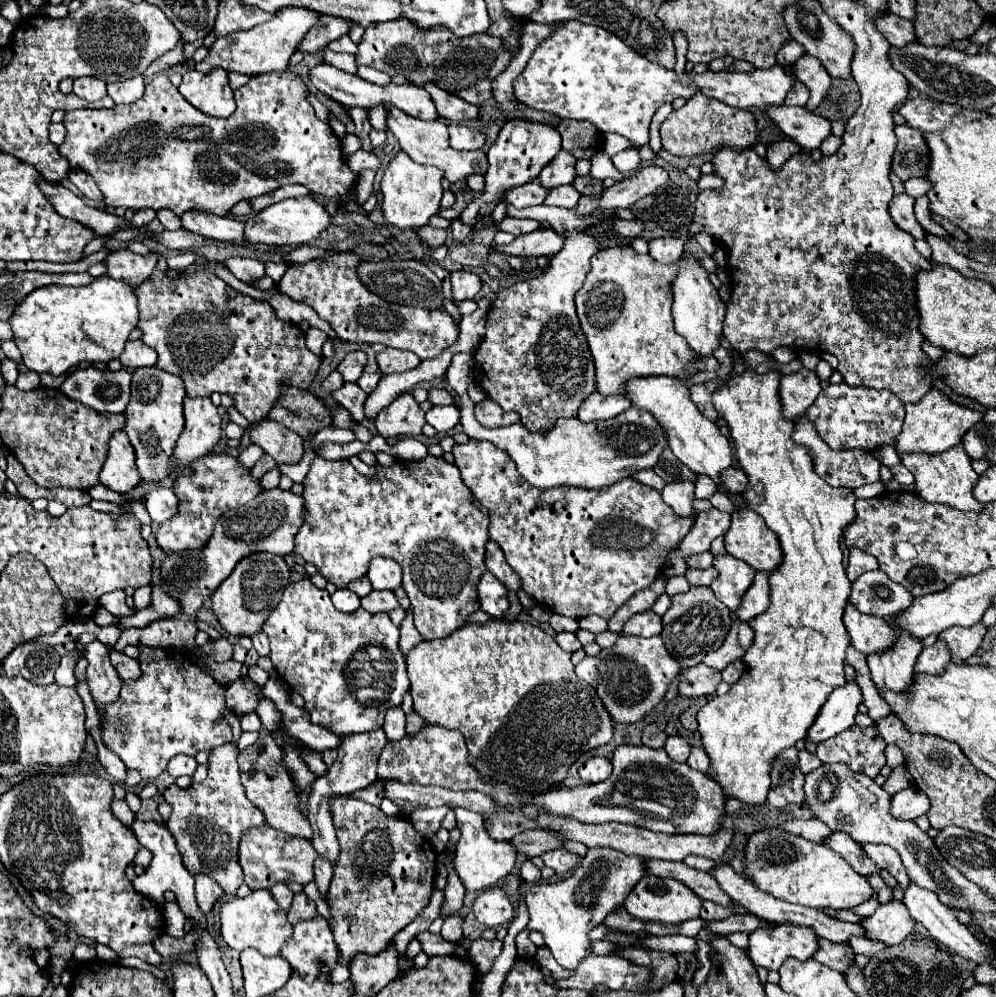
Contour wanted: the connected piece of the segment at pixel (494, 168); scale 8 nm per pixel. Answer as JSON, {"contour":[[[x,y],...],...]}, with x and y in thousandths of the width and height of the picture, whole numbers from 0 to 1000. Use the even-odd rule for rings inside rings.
{"contour":[[[512,119],[504,129],[500,139],[496,141],[496,145],[492,147],[492,151],[488,153],[490,157],[490,172],[486,176],[488,180],[488,192],[484,198],[476,200],[476,204],[472,204],[466,214],[462,216],[464,224],[476,226],[478,224],[478,214],[480,210],[490,204],[490,202],[502,202],[504,194],[508,190],[532,184],[534,180],[540,178],[540,174],[558,157],[558,153],[562,151],[562,137],[560,131],[552,125],[544,125],[544,123],[536,123],[536,121],[526,121],[526,119]]]}

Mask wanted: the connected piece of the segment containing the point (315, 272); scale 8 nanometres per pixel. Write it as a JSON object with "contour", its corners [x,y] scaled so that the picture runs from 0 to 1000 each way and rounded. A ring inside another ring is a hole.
{"contour":[[[355,252],[335,254],[327,260],[315,260],[309,264],[291,266],[277,290],[289,296],[293,302],[311,306],[321,320],[329,322],[333,330],[345,342],[355,344],[382,344],[386,348],[416,352],[422,360],[440,358],[460,338],[460,328],[448,312],[430,312],[424,308],[406,308],[390,304],[373,294],[359,278],[361,256]]]}

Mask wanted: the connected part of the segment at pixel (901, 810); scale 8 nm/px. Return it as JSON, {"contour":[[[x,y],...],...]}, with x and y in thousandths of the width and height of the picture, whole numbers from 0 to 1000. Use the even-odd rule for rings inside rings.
{"contour":[[[918,789],[906,791],[900,797],[896,797],[894,805],[894,817],[908,823],[918,823],[924,817],[930,817],[930,811],[934,809],[932,799]]]}

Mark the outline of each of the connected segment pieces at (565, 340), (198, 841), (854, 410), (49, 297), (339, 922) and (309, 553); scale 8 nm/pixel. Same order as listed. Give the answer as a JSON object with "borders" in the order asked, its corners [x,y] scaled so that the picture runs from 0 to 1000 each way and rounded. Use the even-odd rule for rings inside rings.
{"borders":[[[[651,165],[637,178],[606,190],[600,198],[584,196],[578,210],[552,206],[526,210],[516,206],[508,208],[510,218],[552,222],[554,230],[568,240],[564,250],[554,258],[552,268],[542,278],[536,278],[534,282],[520,282],[500,294],[488,318],[488,336],[476,352],[476,382],[486,388],[488,396],[506,412],[518,412],[522,416],[522,424],[532,434],[550,434],[558,420],[576,418],[586,398],[596,394],[596,362],[592,362],[588,338],[582,330],[576,308],[576,296],[594,270],[594,256],[604,250],[604,242],[610,242],[616,236],[614,230],[594,232],[606,222],[606,218],[596,218],[596,214],[608,212],[612,218],[620,218],[618,214],[622,210],[631,210],[641,200],[657,194],[669,182],[669,170]]],[[[231,743],[211,753],[209,779],[203,785],[191,787],[189,791],[181,791],[179,787],[171,787],[165,793],[165,801],[173,807],[173,815],[169,825],[169,834],[173,836],[177,850],[183,858],[187,872],[195,876],[207,876],[215,880],[215,884],[225,892],[227,898],[235,898],[237,892],[245,886],[243,872],[239,868],[239,844],[247,829],[265,827],[265,819],[261,811],[255,811],[247,797],[243,795],[241,777],[239,777],[239,745]],[[223,763],[231,763],[225,767]]],[[[849,384],[831,386],[817,406],[809,412],[817,422],[821,436],[835,450],[869,450],[878,452],[884,446],[898,446],[898,436],[904,434],[908,422],[908,404],[898,398],[898,394],[873,390],[873,388],[853,388]]],[[[96,278],[92,286],[86,288],[40,288],[28,294],[26,300],[10,316],[10,328],[14,332],[14,344],[22,354],[22,362],[30,372],[50,374],[54,378],[66,374],[84,362],[112,362],[118,360],[133,330],[139,324],[139,300],[135,292],[124,282],[114,282],[110,278]]],[[[349,797],[335,803],[335,829],[341,858],[325,904],[333,918],[331,932],[341,954],[341,966],[351,968],[359,956],[380,958],[432,906],[438,854],[410,821],[390,819],[382,809]]],[[[428,456],[426,460],[420,460],[420,462],[404,462],[404,460],[398,460],[394,468],[384,468],[378,464],[378,474],[373,478],[367,478],[363,474],[359,474],[351,462],[347,460],[341,460],[341,462],[327,462],[323,458],[317,458],[313,464],[311,464],[311,472],[309,476],[305,478],[305,525],[303,529],[299,531],[297,535],[297,553],[299,557],[305,559],[307,565],[313,565],[317,567],[319,575],[327,579],[327,583],[335,585],[337,589],[347,589],[351,583],[363,579],[367,573],[369,573],[369,565],[376,561],[376,559],[388,559],[388,561],[396,561],[402,569],[404,569],[404,589],[414,605],[414,613],[416,613],[416,627],[418,631],[422,633],[422,637],[428,641],[428,643],[434,643],[434,641],[444,641],[444,639],[450,639],[454,637],[458,631],[464,631],[468,627],[468,621],[482,611],[482,603],[480,603],[480,593],[478,593],[478,587],[482,583],[482,579],[486,577],[488,573],[488,567],[486,567],[486,547],[490,543],[490,513],[482,507],[478,507],[476,498],[472,496],[472,490],[464,484],[462,476],[460,476],[460,470],[456,464],[450,464],[446,462],[444,458],[434,458],[434,456]]]]}

